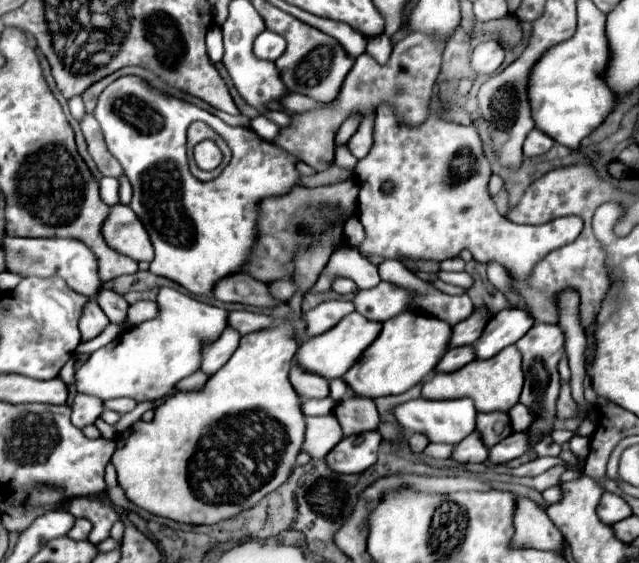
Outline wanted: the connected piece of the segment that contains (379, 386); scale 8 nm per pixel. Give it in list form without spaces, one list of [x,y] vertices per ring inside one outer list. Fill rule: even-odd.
[[[401,312],[399,316],[383,322],[383,330],[377,340],[367,348],[367,354],[363,354],[361,360],[343,374],[343,380],[355,394],[365,398],[407,392],[435,370],[437,362],[449,350],[449,338],[451,326],[447,322],[425,312]]]

